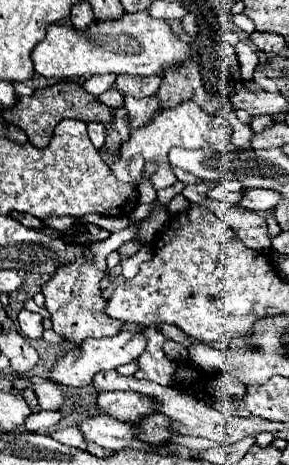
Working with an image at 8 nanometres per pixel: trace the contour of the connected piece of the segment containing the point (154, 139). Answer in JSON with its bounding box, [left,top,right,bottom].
[122,100,216,190]

